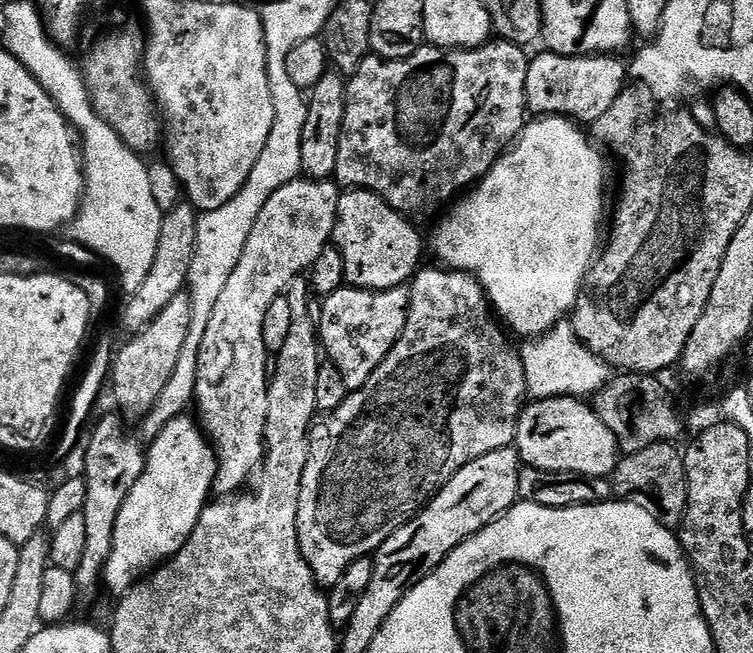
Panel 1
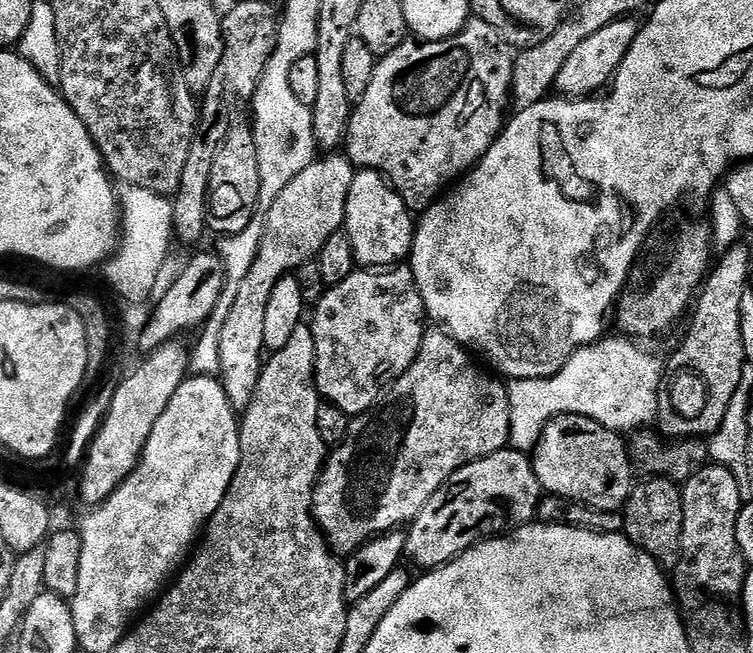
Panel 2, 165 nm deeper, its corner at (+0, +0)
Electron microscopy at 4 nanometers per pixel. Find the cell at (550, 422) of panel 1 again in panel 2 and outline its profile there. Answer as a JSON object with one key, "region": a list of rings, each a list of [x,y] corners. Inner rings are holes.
{"region":[[[571,410],[555,416],[542,430],[540,440],[534,449],[534,463],[541,485],[545,489],[552,488],[548,490],[556,494],[573,492],[576,496],[589,496],[589,498],[601,496],[627,501],[634,487],[634,479],[632,480],[634,457],[630,451],[629,441],[623,440],[619,435],[623,436],[615,427],[609,426],[603,419],[587,412]]]}

